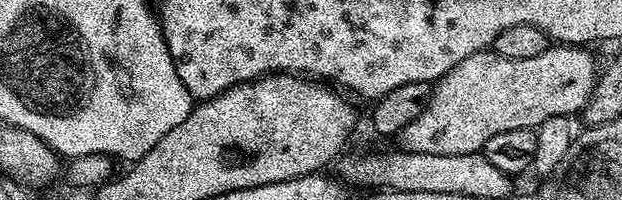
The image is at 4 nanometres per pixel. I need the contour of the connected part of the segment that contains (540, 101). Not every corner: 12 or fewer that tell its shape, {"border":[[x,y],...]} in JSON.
{"border":[[586,46],[493,50],[433,85],[400,133],[420,154],[472,154],[504,130],[581,113]]}

